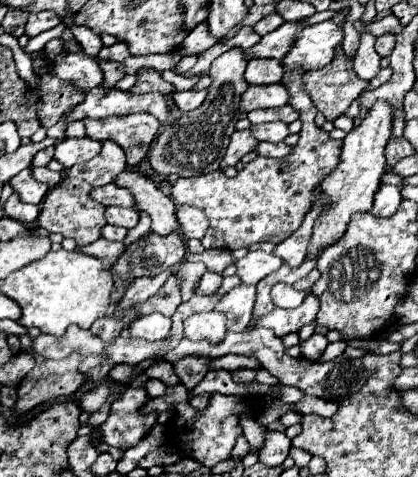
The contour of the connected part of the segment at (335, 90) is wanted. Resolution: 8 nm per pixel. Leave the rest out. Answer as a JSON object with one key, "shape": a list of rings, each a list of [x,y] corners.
{"shape":[[[341,47],[335,49],[335,57],[329,65],[303,75],[303,87],[307,95],[327,121],[341,117],[353,99],[367,89],[367,85],[367,81],[355,75],[353,61],[343,53]]]}

